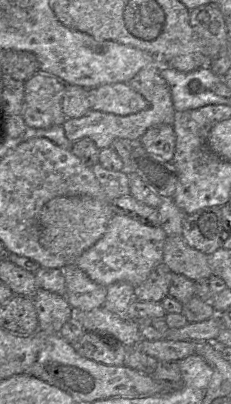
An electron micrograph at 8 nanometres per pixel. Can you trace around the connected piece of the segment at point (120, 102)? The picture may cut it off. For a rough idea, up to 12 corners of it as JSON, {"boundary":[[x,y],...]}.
{"boundary":[[128,83],[87,90],[91,110],[129,115],[149,106]]}

